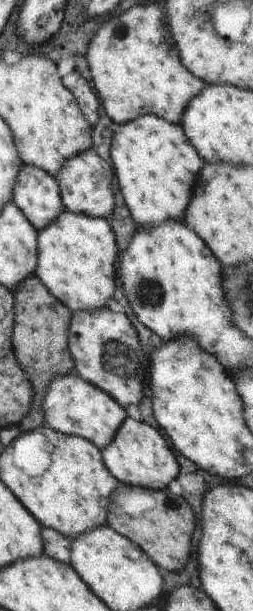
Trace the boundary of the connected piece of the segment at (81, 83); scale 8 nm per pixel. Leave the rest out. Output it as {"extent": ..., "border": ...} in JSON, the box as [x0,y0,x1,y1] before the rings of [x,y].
{"extent":[61,71,100,126],"border":[[[74,71],[61,78],[63,85],[76,97],[82,114],[93,126],[98,121],[98,108],[100,108],[99,97],[96,96],[92,86],[78,73]]]}

